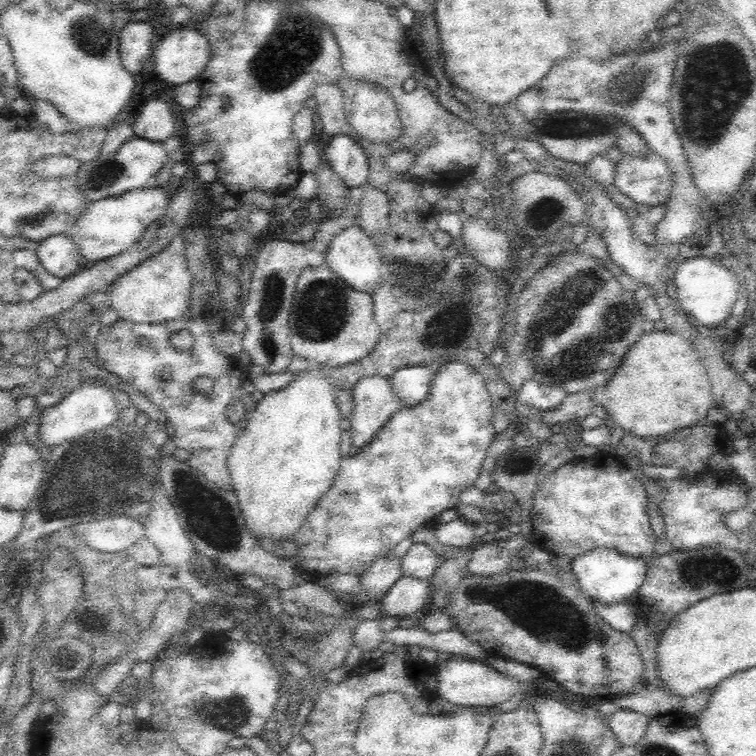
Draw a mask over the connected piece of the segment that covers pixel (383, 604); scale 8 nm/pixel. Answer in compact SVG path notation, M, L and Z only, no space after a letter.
M402 575L386 591L378 605L387 616L401 617L421 610L431 595L432 589L427 581Z

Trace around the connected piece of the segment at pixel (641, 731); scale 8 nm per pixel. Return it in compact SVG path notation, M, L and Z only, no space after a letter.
M619 709L612 716L606 717L610 725L609 733L622 744L633 748L644 737L650 718L632 710Z

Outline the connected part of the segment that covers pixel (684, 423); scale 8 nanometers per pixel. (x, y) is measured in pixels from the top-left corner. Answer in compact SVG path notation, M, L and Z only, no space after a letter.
M667 330L645 333L623 357L616 372L600 391L599 402L606 408L609 418L624 432L640 438L664 436L680 428L691 427L706 421L708 410L714 407L713 394L705 362L698 356L691 340Z

